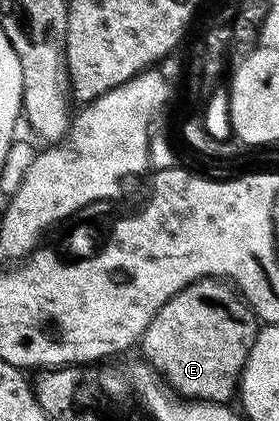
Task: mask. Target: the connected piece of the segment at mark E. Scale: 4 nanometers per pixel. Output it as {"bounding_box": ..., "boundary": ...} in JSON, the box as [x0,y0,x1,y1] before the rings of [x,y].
{"bounding_box":[138,279,258,402],"boundary":[[[199,279],[186,285],[150,321],[144,330],[144,336],[138,341],[139,350],[144,350],[143,362],[157,372],[164,383],[186,399],[204,399],[207,402],[229,402],[237,394],[240,386],[240,374],[244,371],[250,357],[250,349],[256,340],[258,320],[252,308],[244,302],[244,296],[233,284],[224,279]]]}

